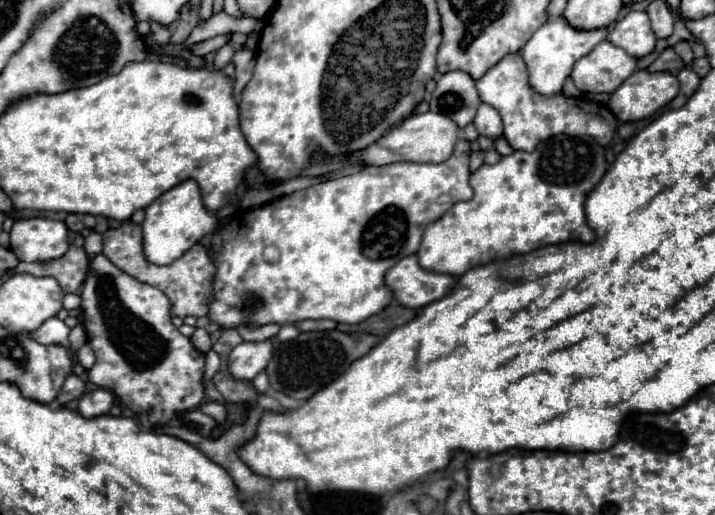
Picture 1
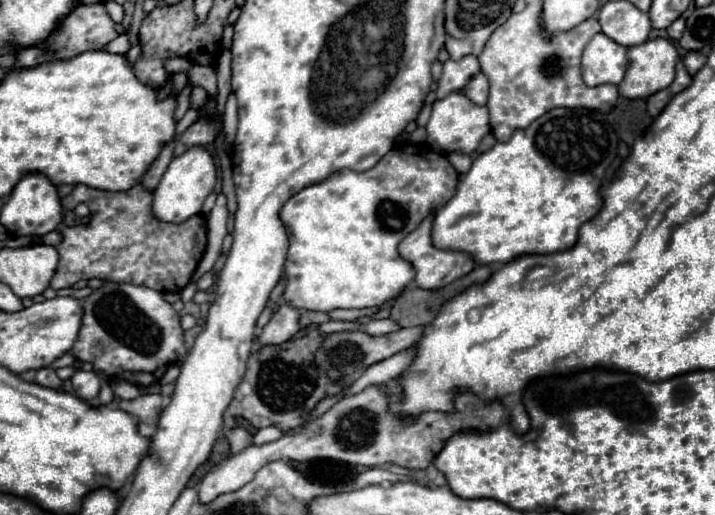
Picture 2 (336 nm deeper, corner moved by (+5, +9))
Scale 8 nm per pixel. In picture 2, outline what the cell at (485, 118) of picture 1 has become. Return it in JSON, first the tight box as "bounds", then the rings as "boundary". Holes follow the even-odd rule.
{"bounds":[462,74,488,106],"boundary":[[[478,74],[474,76],[462,90],[476,106],[486,106],[488,102],[488,82],[486,82],[486,76],[484,74]]]}

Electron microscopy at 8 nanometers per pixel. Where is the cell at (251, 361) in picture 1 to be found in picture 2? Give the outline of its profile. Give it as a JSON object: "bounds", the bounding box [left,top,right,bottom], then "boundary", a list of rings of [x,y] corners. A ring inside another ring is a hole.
{"bounds":[258,304,300,346],"boundary":[[[282,304],[276,314],[272,316],[272,320],[258,330],[258,340],[262,346],[268,346],[268,344],[284,344],[288,342],[298,330],[298,318],[300,318],[300,310],[288,306],[288,304]]]}

